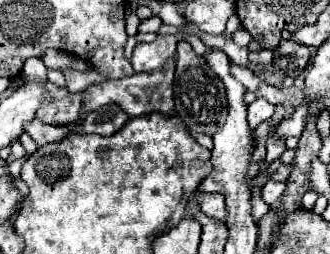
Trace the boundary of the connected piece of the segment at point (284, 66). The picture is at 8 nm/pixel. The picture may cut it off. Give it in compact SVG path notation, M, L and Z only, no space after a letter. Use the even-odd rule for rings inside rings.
M281 40L279 48L273 52L271 70L279 80L285 76L295 78L305 70L311 58L313 58L313 50L309 46L293 40Z

